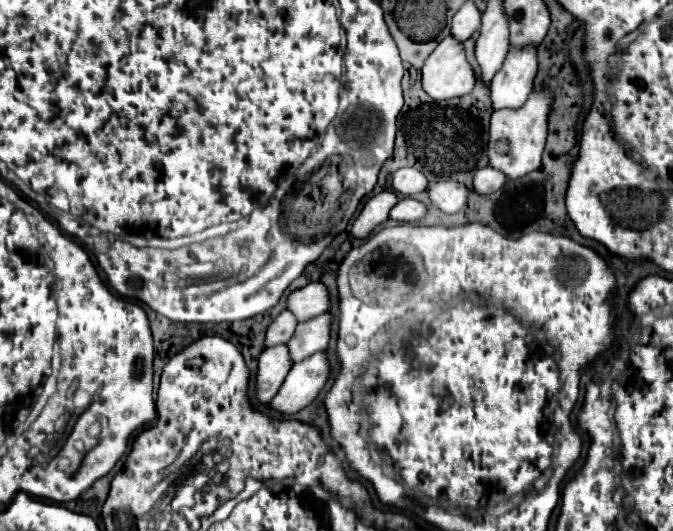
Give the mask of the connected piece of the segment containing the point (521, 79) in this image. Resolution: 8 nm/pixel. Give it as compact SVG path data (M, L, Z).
M530 44L526 48L508 46L502 68L492 78L492 106L500 108L518 108L528 98L528 92L534 88L538 60L536 48Z

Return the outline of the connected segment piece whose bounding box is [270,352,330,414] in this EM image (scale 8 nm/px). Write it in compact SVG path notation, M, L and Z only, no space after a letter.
M316 352L304 358L302 362L292 366L280 392L270 402L272 408L286 414L302 410L320 394L320 390L328 382L328 376L330 376L330 362L326 352Z

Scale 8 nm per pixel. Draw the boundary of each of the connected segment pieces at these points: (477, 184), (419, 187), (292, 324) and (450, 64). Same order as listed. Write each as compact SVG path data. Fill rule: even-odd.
M492 166L476 170L476 174L474 174L474 192L478 192L478 194L492 194L492 192L500 190L502 186L506 186L508 180L510 178L504 172L498 172Z
M400 168L394 172L392 186L402 194L418 194L428 188L428 178L416 168Z
M284 310L284 312L268 326L268 332L266 332L266 346L286 344L286 342L292 338L296 326L298 326L296 316L294 316L290 310Z
M446 36L422 68L422 86L438 102L466 96L476 86L476 74L464 54L464 42Z

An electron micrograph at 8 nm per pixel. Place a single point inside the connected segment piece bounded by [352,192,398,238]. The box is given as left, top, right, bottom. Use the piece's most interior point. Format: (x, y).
(377, 209)

